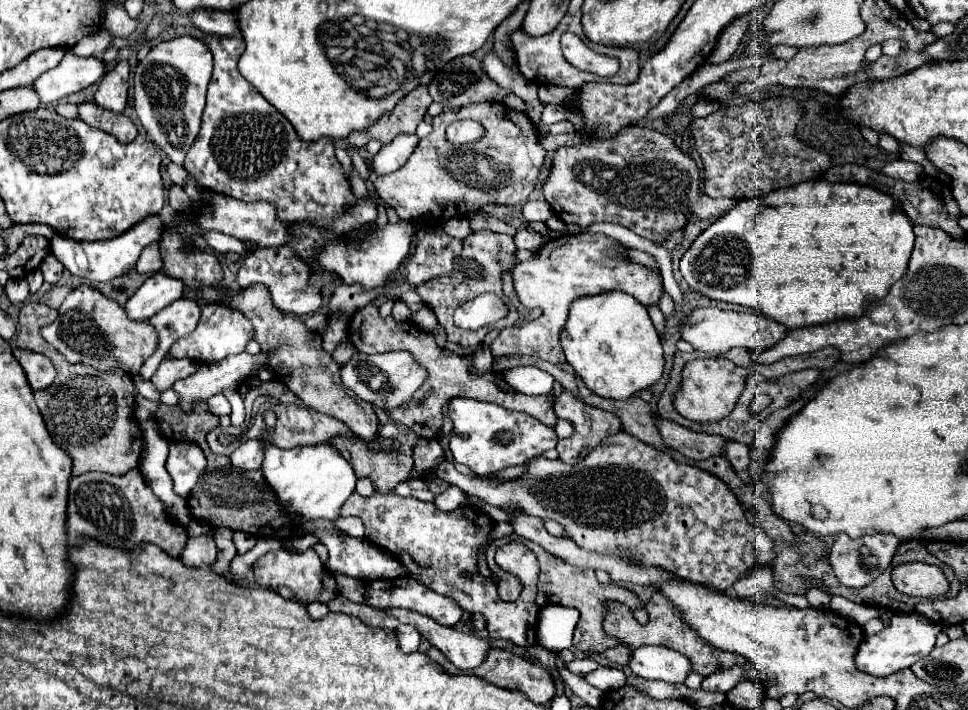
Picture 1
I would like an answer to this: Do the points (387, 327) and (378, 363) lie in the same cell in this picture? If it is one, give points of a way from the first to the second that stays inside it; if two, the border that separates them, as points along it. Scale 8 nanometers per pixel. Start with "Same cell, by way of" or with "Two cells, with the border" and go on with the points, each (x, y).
Two cells, with the border (357, 351), (364, 352), (365, 354), (370, 355), (378, 353), (389, 353), (394, 351), (409, 351), (420, 362)

